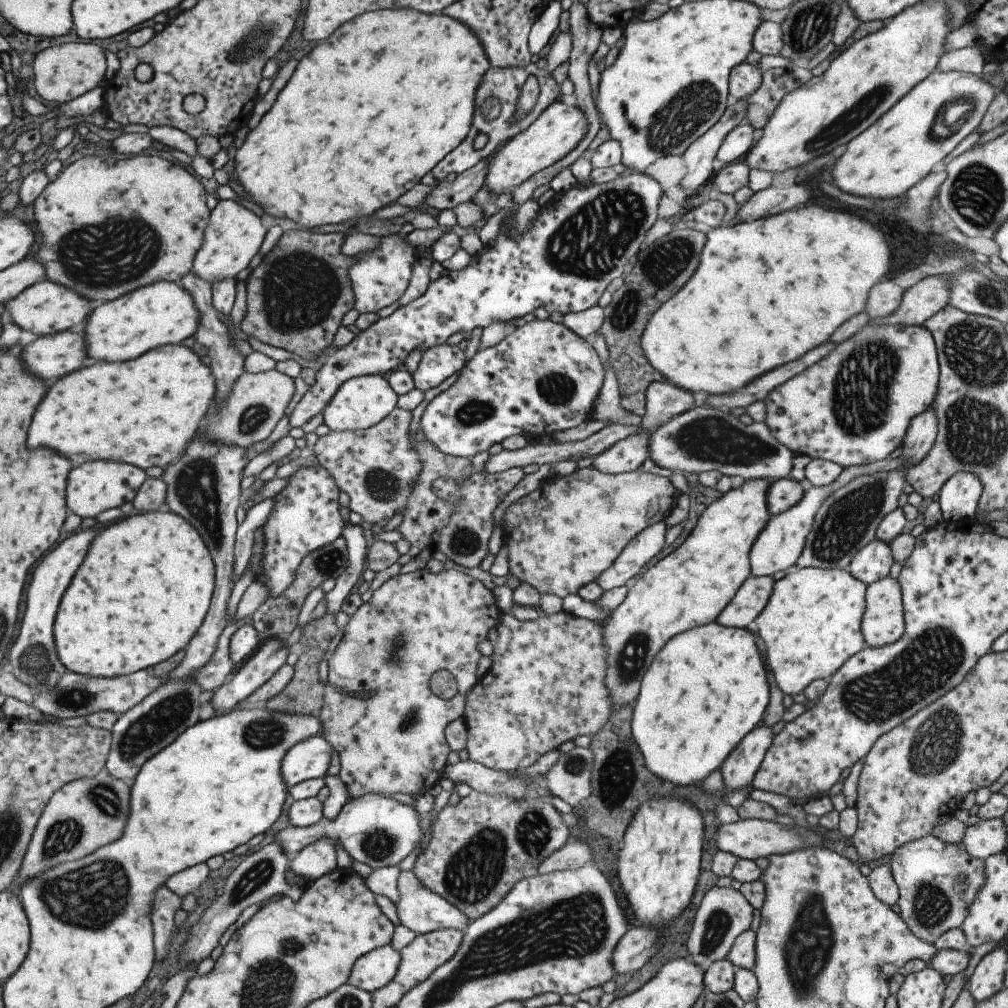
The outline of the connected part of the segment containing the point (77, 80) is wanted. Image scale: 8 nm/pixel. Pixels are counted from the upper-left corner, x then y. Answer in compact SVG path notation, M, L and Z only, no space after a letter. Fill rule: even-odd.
M75 42L75 44L61 44L39 51L33 59L31 68L36 93L43 100L61 105L89 92L101 82L105 74L105 58L103 58L103 51L97 45Z

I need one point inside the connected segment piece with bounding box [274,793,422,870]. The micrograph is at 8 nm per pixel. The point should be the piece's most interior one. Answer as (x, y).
(374, 829)

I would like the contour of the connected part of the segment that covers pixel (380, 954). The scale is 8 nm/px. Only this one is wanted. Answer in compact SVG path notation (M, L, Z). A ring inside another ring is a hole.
M390 944L375 948L353 963L348 983L369 993L379 990L391 982L399 961L400 954Z

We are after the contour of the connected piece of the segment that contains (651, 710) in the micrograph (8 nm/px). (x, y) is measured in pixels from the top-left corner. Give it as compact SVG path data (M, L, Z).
M713 621L675 634L655 654L632 703L629 730L645 768L653 776L675 786L698 786L713 770L720 768L727 754L760 723L768 700L765 662L761 660L753 634L746 628L721 626Z

